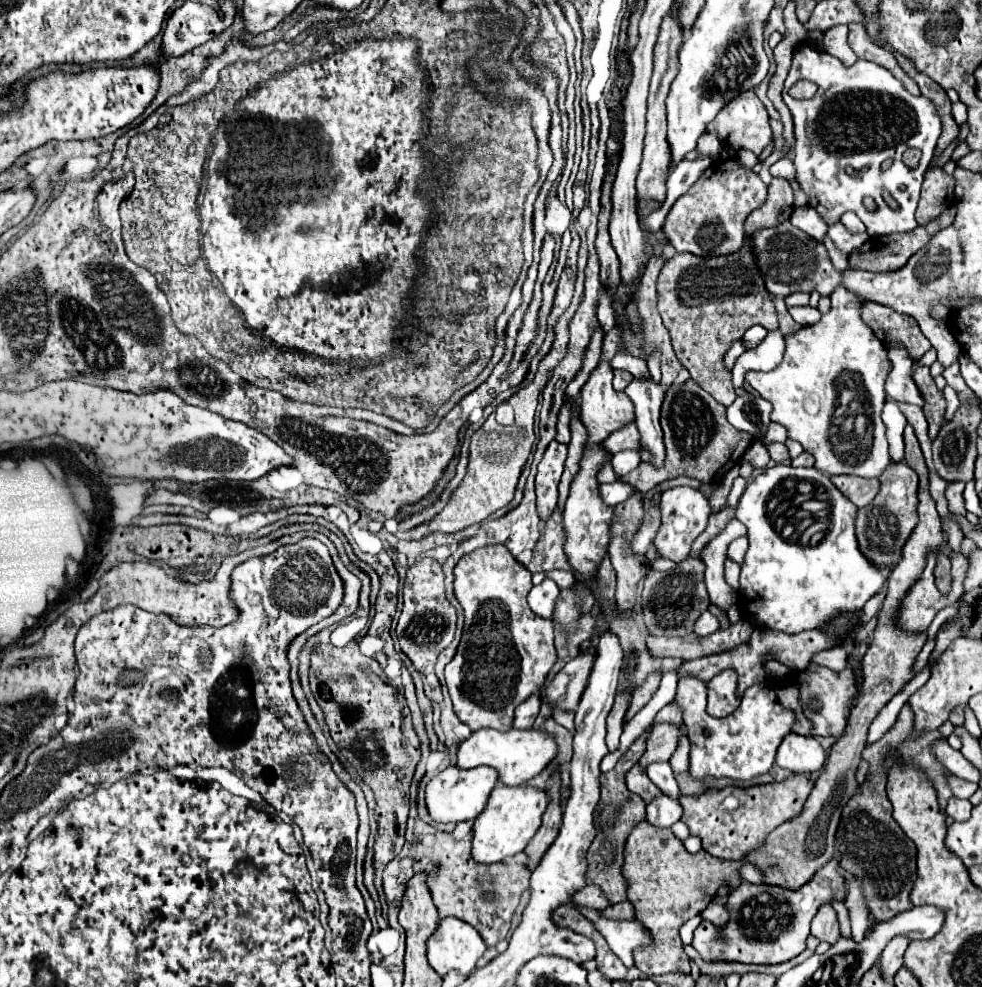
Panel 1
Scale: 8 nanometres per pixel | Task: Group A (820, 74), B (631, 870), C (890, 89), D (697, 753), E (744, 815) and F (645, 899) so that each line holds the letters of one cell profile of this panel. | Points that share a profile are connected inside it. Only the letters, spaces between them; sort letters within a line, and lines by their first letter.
A C
B F
D
E

